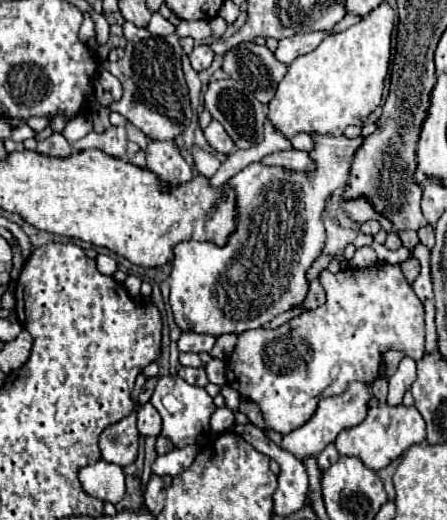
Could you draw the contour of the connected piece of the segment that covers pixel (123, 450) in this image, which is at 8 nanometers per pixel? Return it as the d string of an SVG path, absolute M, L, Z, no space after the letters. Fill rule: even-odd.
M134 412L102 430L100 452L102 452L102 460L118 464L118 466L128 466L136 460L138 430L136 430Z

